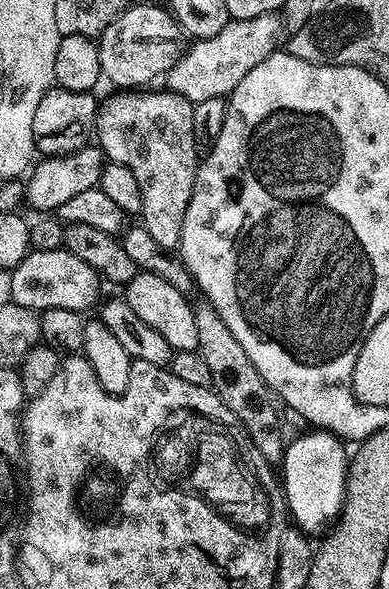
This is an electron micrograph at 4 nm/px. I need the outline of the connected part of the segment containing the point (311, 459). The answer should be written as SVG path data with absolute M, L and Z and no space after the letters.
M309 429L306 435L286 442L279 475L283 480L288 514L292 522L306 533L314 533L329 522L332 524L344 508L345 479L349 476L351 462L350 452L345 452L345 447L346 444L336 435L322 429Z

